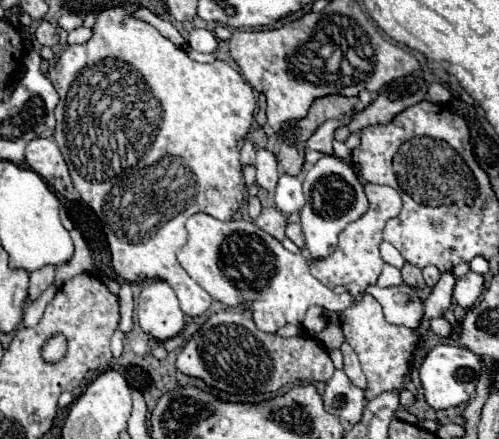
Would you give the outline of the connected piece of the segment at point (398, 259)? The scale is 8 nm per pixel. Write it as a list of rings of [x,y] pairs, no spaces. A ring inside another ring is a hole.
[[[382,242],[382,244],[380,244],[380,254],[382,254],[384,262],[388,262],[388,264],[392,264],[392,266],[396,266],[396,268],[402,268],[404,262],[406,262],[406,260],[400,256],[400,252],[398,252],[392,244],[388,244],[388,242]]]

